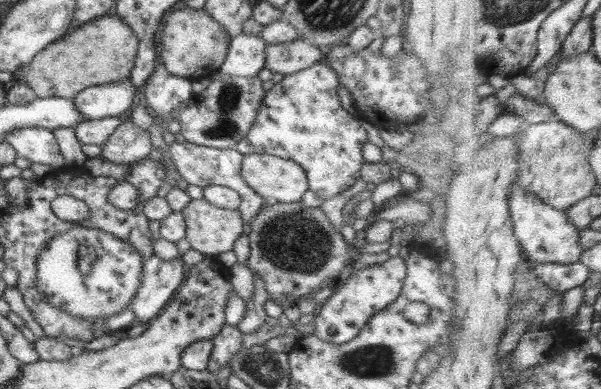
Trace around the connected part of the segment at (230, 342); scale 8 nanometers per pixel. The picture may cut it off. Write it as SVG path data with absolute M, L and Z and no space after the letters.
M227 323L212 337L213 349L206 369L216 372L228 365L228 361L242 348L242 331Z

